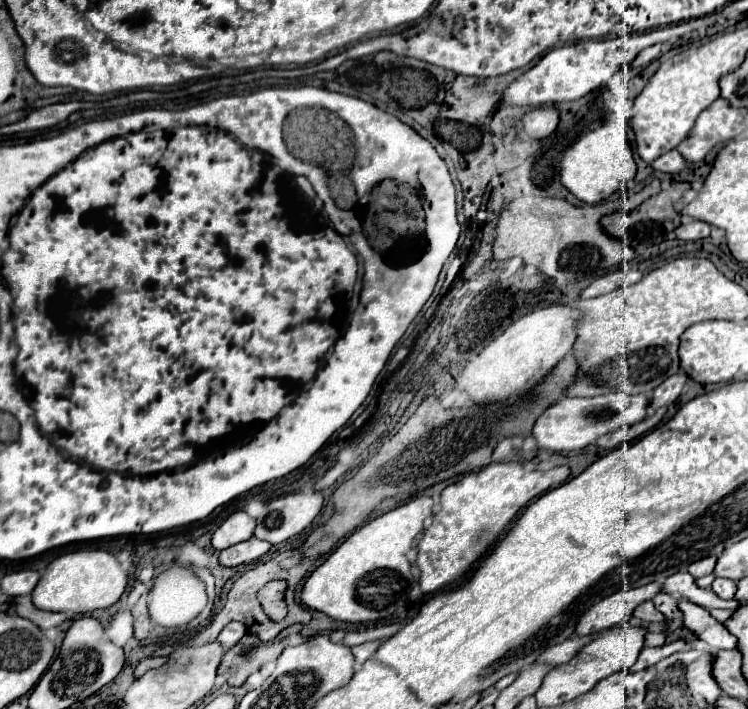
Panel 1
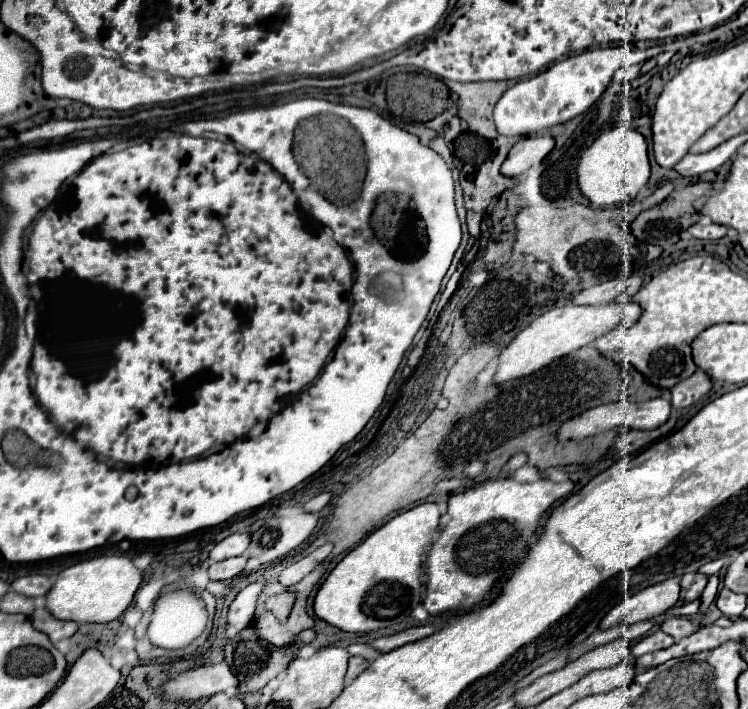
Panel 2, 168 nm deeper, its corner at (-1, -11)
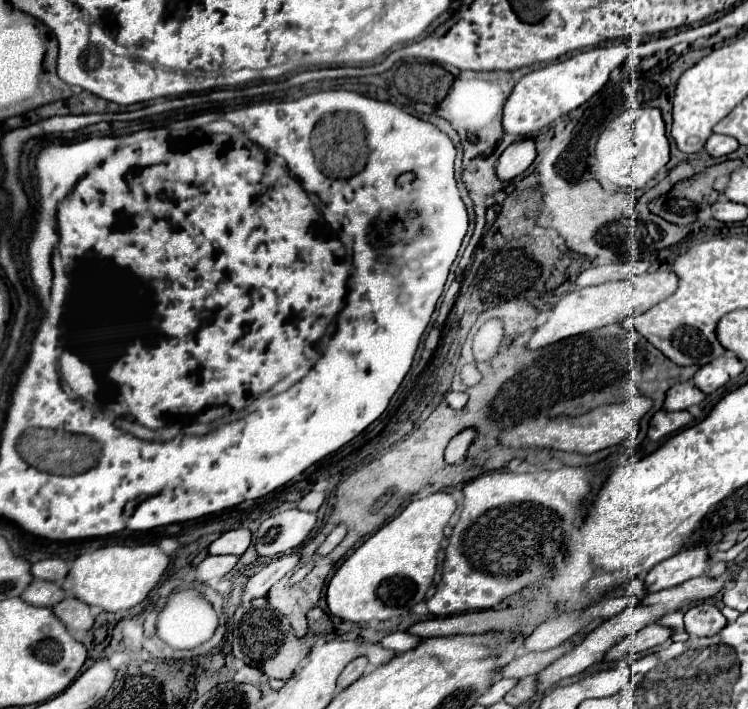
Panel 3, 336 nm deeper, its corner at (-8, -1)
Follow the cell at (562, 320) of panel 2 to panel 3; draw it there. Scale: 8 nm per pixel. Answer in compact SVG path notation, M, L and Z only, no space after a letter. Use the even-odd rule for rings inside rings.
M646 272L640 276L632 276L630 280L606 282L600 286L582 288L562 296L556 306L550 310L548 320L536 328L528 342L528 350L538 350L542 346L550 346L570 336L584 334L584 330L596 330L608 324L626 322L626 318L634 318L644 314L650 306L658 304L662 298L668 298L676 290L676 276L672 272Z

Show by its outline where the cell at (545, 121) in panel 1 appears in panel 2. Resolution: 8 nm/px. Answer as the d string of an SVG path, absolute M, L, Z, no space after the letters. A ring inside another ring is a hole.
M527 136L521 138L511 150L507 160L501 164L501 174L503 176L519 176L533 164L539 164L555 146L555 140L551 136Z

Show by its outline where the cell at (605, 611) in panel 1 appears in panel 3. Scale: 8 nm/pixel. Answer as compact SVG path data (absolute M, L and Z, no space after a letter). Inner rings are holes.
M704 546L690 548L682 554L676 554L674 558L660 562L658 566L654 566L654 570L646 574L644 578L646 594L654 594L658 590L678 586L678 582L698 578L704 574L706 564L708 564L708 548Z

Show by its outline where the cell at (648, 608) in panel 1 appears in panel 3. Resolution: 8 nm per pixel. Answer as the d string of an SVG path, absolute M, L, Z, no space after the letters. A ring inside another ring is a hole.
M700 602L698 606L690 606L686 610L684 624L690 636L714 636L724 628L726 618L714 604Z

